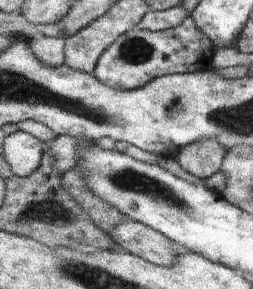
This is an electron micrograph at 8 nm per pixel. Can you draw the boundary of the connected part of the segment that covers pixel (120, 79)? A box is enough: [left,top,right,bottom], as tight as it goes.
[92,16,215,91]

